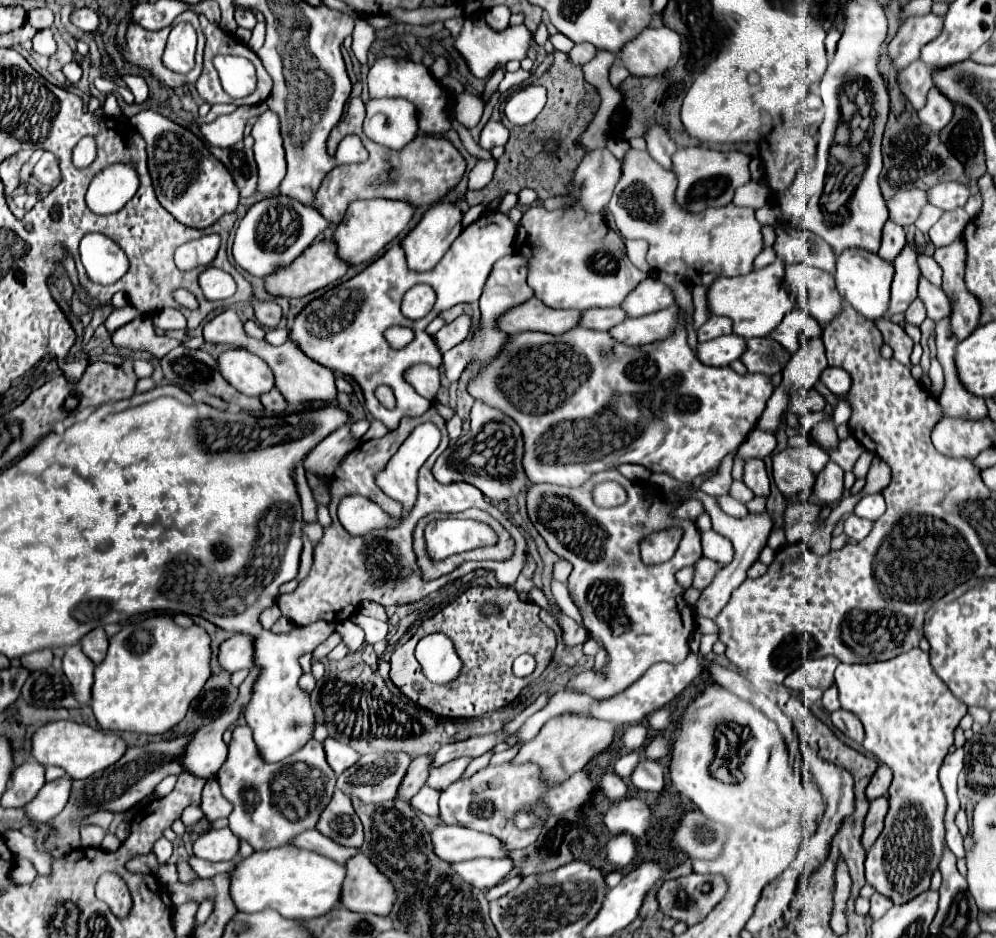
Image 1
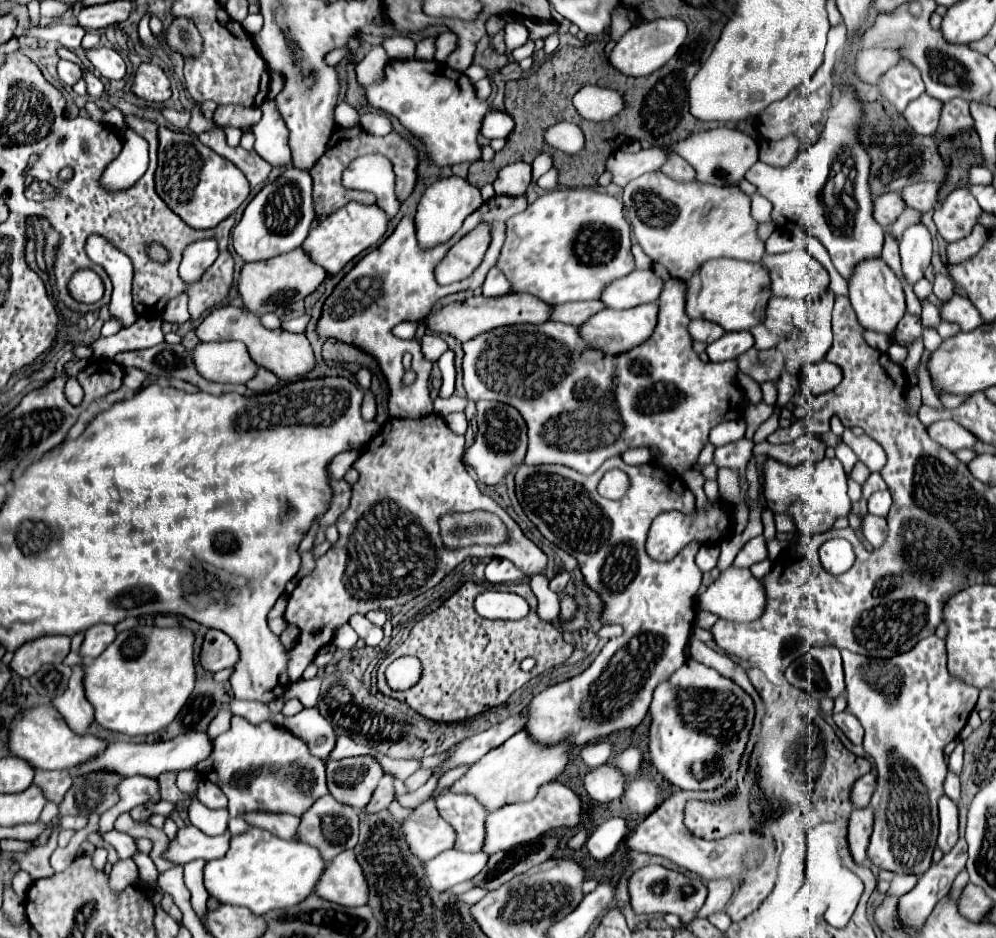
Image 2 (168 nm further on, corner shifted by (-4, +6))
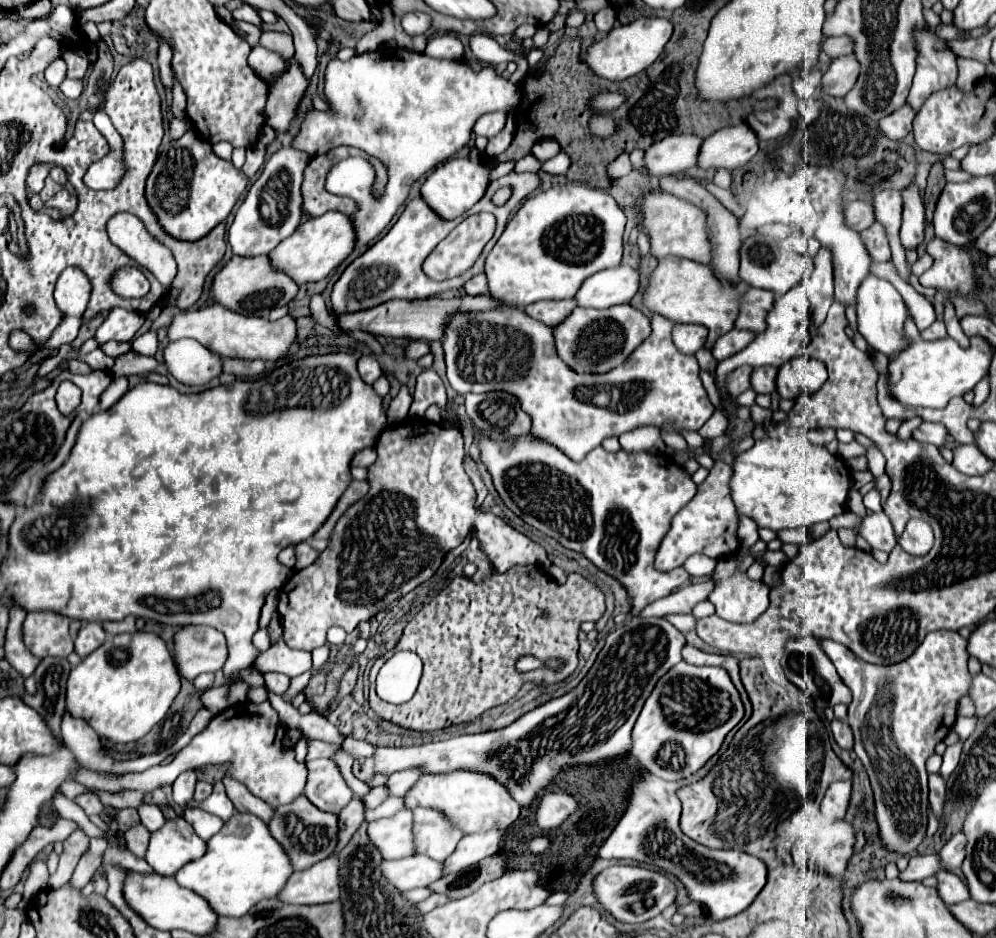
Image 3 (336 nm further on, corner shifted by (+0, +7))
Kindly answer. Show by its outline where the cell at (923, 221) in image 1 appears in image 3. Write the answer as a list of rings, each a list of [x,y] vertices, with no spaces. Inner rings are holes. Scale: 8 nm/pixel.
[[[875,222],[873,226],[869,226],[869,230],[861,232],[861,238],[873,258],[873,262],[889,262],[891,260],[891,248],[889,248],[889,238],[885,228]]]

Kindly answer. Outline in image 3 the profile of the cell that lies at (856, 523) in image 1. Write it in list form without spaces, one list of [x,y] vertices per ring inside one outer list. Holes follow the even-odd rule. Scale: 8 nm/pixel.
[[[867,514],[861,524],[861,536],[871,544],[871,548],[891,552],[897,544],[897,536],[893,532],[893,526],[889,518],[881,514]]]

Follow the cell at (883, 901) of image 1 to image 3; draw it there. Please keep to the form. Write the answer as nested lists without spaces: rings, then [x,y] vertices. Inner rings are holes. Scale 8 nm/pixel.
[[[931,854],[931,856],[913,856],[909,860],[909,866],[899,874],[899,878],[905,880],[905,882],[921,882],[923,878],[933,876],[937,870],[939,870],[937,854]]]

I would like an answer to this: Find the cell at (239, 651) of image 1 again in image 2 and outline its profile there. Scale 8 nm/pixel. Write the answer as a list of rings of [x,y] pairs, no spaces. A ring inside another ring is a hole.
[[[209,629],[205,633],[201,653],[199,653],[199,663],[205,671],[215,673],[215,671],[233,667],[237,659],[239,659],[239,651],[225,633],[217,629]]]

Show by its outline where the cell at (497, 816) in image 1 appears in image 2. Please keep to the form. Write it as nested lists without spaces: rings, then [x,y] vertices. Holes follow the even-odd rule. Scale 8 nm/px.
[[[445,793],[437,797],[435,807],[439,815],[457,831],[457,843],[453,849],[465,853],[475,853],[481,849],[485,839],[487,811],[471,795]]]

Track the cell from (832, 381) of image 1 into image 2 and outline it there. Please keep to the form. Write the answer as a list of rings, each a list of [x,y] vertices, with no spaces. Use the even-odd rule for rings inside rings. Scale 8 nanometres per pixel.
[[[829,361],[809,363],[799,373],[801,379],[801,397],[809,399],[811,395],[821,395],[831,391],[843,379],[841,369]]]

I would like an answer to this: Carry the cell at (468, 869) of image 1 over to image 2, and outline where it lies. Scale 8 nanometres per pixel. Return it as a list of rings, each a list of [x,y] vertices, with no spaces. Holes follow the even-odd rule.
[[[455,849],[443,851],[441,855],[423,863],[423,875],[435,891],[449,889],[461,881],[475,877],[487,863],[485,853],[461,853]]]

